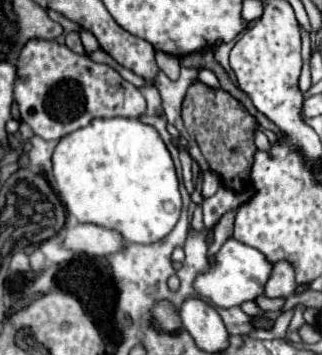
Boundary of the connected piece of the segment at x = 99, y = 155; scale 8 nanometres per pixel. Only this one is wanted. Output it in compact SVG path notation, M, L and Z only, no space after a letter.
M97 118L89 126L79 128L75 132L67 134L65 138L61 138L57 148L55 148L55 152L53 152L53 174L55 174L57 186L59 186L61 200L65 202L65 208L67 208L69 214L73 214L81 224L87 222L87 224L97 224L97 226L103 226L103 228L109 228L109 230L117 230L119 234L123 234L123 238L127 242L139 242L139 244L157 242L157 240L165 238L173 230L177 220L179 220L179 214L181 214L181 192L179 192L179 180L177 180L177 174L175 174L173 158L171 158L171 154L169 154L169 150L165 146L165 142L161 140L159 132L153 126L143 124L137 118Z

